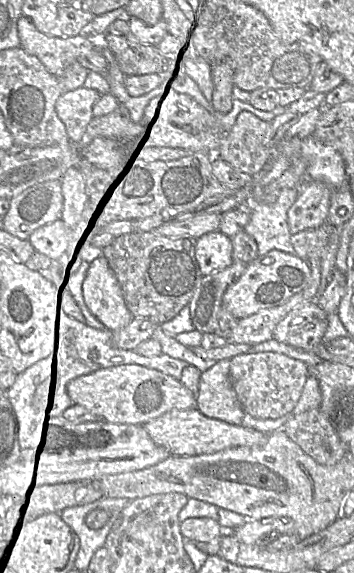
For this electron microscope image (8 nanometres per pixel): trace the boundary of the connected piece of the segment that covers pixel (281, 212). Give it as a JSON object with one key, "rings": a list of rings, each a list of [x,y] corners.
{"rings":[[[284,188],[272,204],[249,201],[250,221],[244,230],[256,241],[259,257],[263,257],[271,250],[290,254],[295,252],[291,243],[292,233],[287,213],[297,197],[298,191],[295,188]]]}

